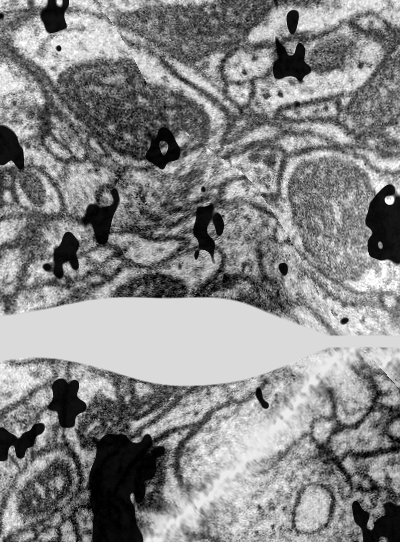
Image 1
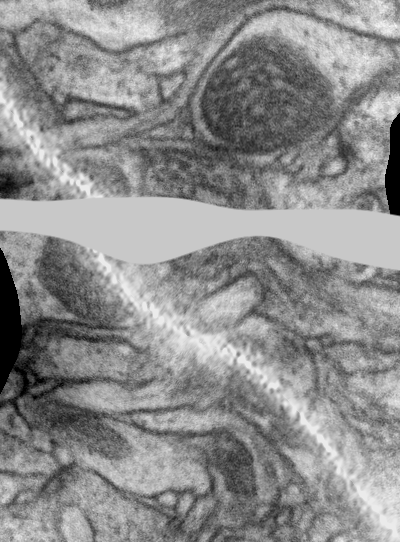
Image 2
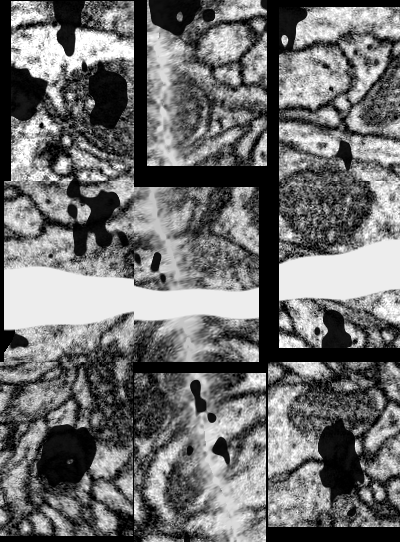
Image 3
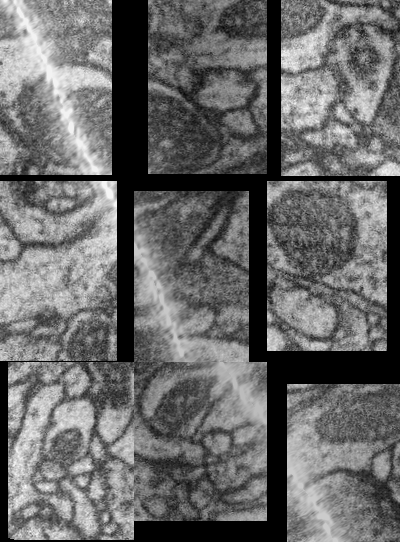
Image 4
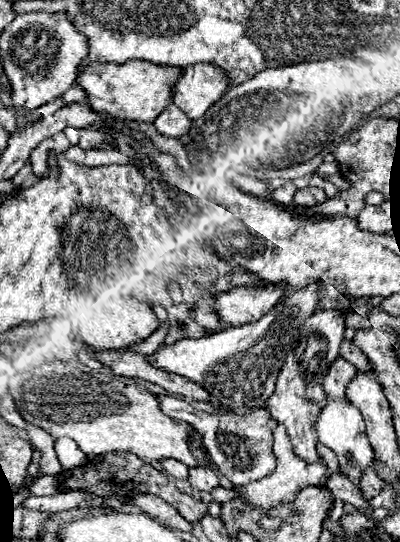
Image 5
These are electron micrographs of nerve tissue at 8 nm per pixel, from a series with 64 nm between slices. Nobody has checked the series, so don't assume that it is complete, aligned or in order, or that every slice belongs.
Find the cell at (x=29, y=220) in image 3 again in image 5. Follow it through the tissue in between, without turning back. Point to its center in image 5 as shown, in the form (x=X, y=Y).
(x=383, y=218)

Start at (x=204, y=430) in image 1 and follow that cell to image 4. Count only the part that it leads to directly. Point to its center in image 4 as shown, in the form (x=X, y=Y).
(x=341, y=435)

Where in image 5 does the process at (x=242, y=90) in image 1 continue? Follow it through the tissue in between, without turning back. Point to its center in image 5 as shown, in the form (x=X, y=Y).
(x=171, y=121)

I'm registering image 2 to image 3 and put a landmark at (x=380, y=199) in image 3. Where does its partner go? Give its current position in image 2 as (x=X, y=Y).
(x=36, y=265)

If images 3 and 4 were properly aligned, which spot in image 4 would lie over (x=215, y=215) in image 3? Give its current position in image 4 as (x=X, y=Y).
(x=217, y=239)

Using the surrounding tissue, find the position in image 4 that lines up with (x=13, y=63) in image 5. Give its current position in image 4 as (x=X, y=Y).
(x=383, y=70)

